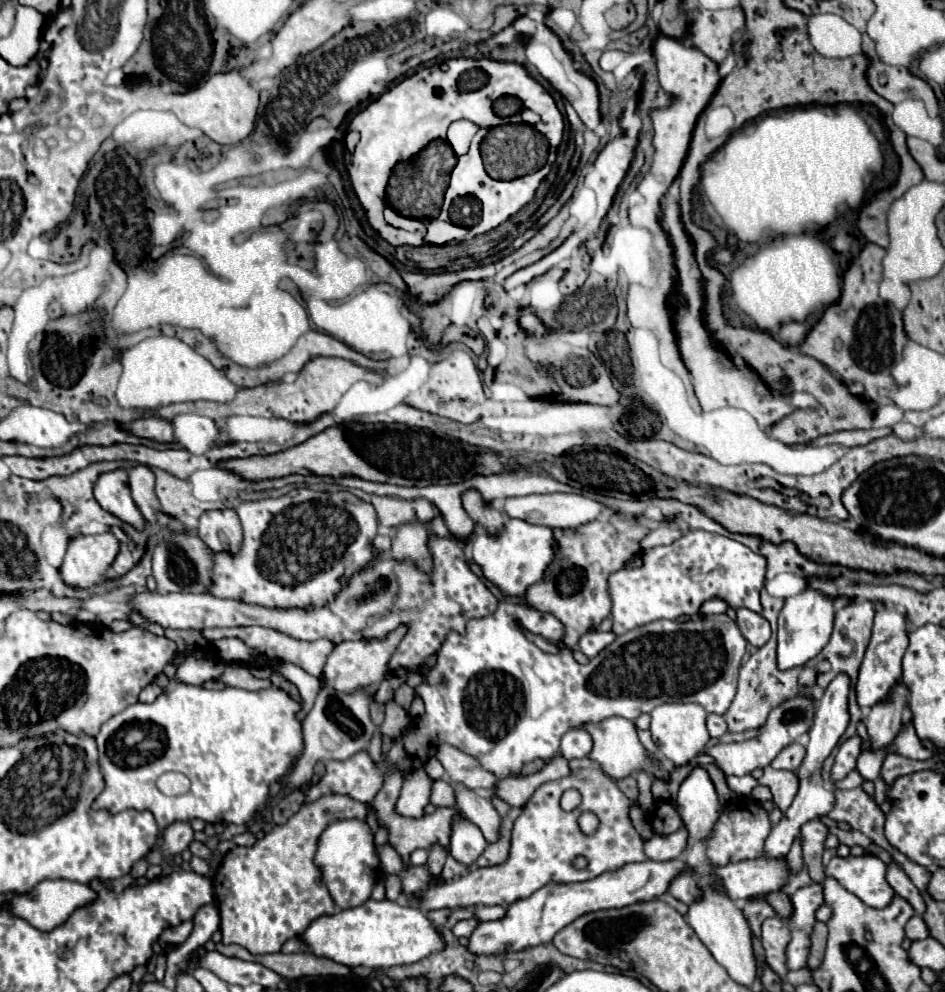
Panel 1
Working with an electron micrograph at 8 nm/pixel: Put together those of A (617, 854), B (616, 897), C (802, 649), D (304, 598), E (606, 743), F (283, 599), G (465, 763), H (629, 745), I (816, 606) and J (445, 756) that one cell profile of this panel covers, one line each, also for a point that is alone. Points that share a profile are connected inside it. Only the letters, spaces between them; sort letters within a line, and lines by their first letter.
A
B
C I
D F
E H
G J

